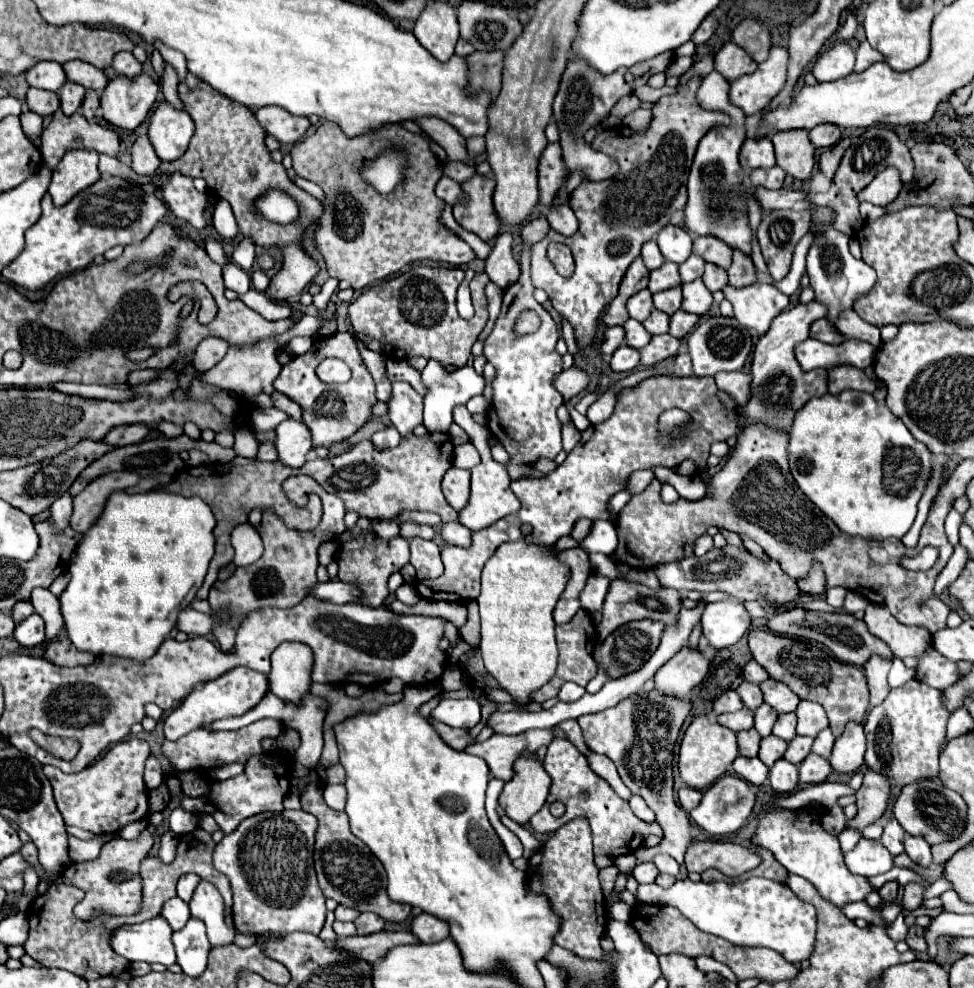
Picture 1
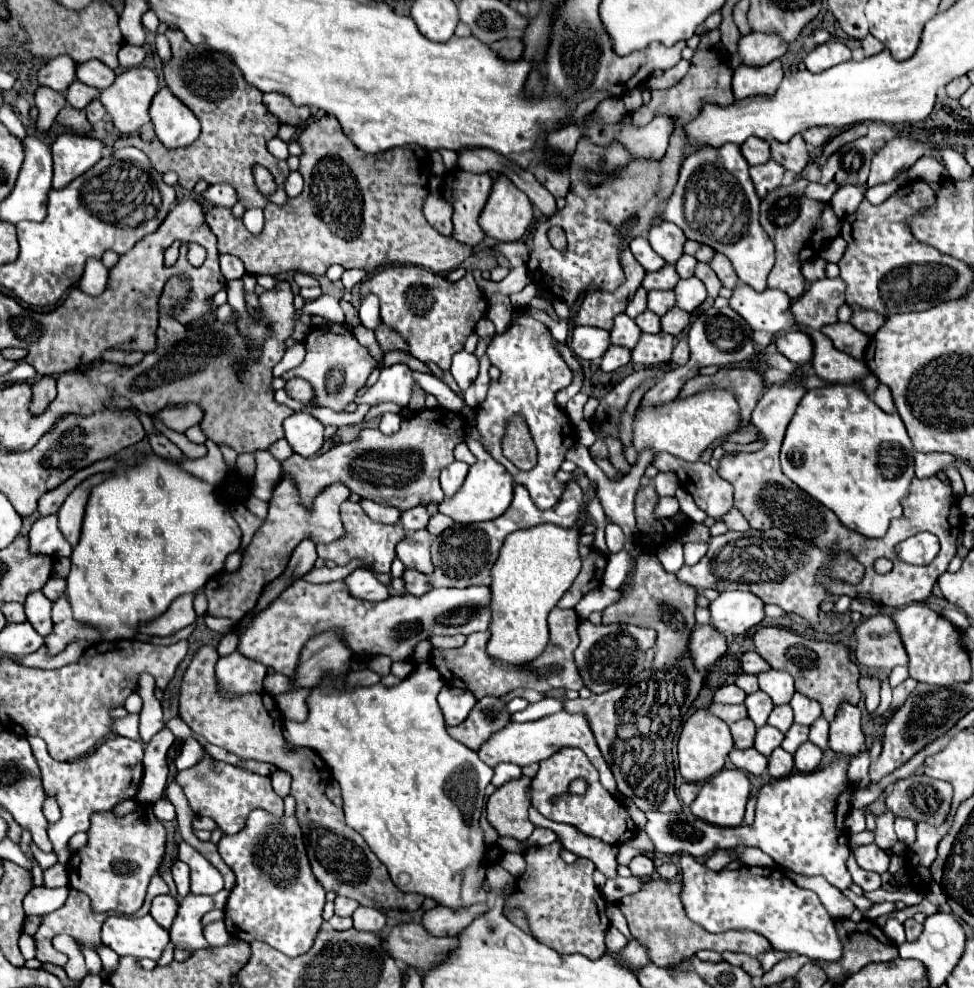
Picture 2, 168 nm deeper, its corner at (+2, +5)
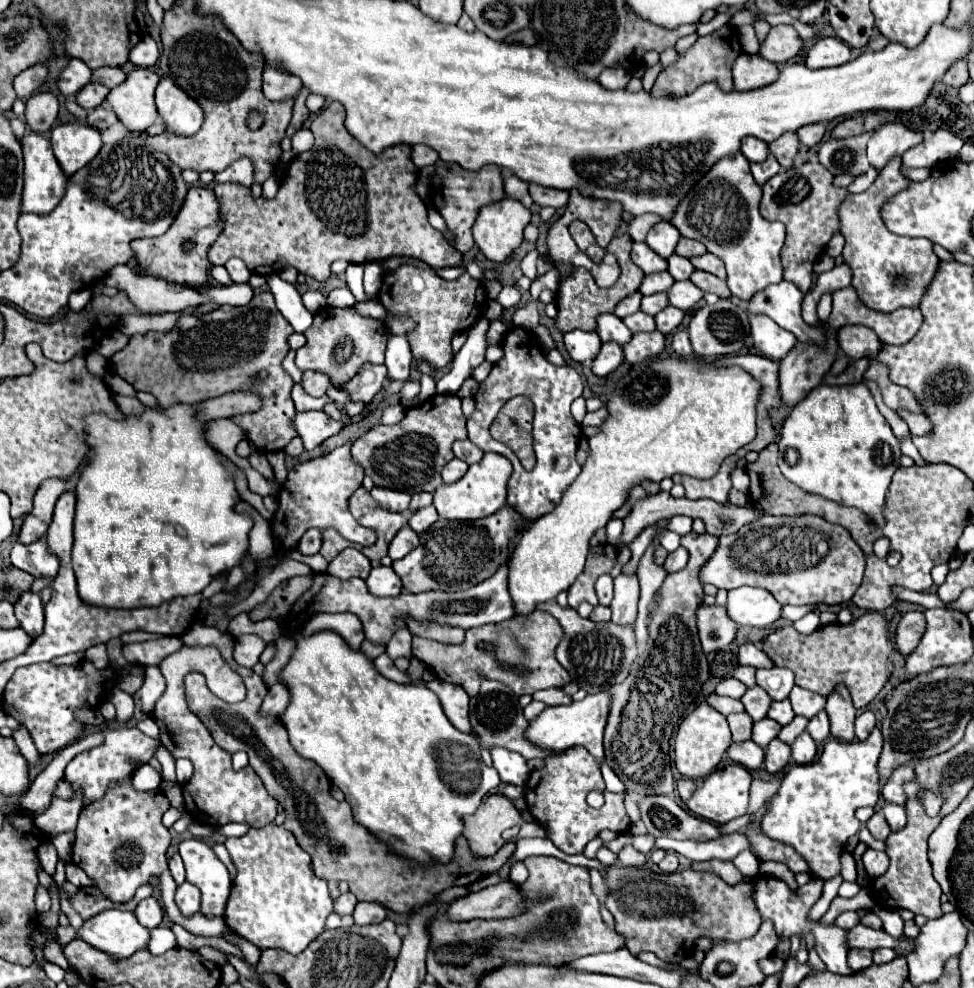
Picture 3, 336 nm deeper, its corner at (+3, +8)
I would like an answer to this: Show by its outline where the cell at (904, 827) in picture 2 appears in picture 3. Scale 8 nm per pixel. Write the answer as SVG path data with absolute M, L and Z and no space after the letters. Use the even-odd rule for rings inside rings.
M885 804L885 806L881 808L881 812L883 812L883 816L885 816L885 820L887 820L887 824L891 826L893 832L901 830L901 828L907 824L905 808L899 806L899 804Z

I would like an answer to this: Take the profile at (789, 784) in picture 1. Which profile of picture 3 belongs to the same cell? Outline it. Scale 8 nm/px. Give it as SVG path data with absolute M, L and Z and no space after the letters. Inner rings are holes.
M775 738L765 748L765 770L771 772L771 774L775 774L785 764L789 764L789 758L791 758L791 748L785 742L781 742L779 738Z

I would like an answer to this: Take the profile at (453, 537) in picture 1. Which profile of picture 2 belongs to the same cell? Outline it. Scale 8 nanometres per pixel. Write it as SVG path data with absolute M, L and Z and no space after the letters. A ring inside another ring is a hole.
M436 513L434 517L430 517L430 523L428 523L428 531L432 533L432 535L442 535L448 527L452 527L454 525L454 521L450 519L450 517L446 517L446 515L442 515L442 513Z

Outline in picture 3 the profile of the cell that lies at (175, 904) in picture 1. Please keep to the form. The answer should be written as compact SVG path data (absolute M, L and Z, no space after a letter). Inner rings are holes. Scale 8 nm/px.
M145 898L145 900L141 900L137 904L135 916L137 916L137 920L139 920L141 926L145 926L145 928L151 930L151 928L155 928L155 926L161 924L161 920L163 920L163 908L159 906L159 902L155 898Z

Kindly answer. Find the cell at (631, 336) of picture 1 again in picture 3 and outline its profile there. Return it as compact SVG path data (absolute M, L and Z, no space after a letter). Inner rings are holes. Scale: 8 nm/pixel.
M601 314L597 316L597 330L595 330L601 338L601 342L617 342L617 344L625 344L631 338L629 328L625 328L623 320L613 316L613 314Z

